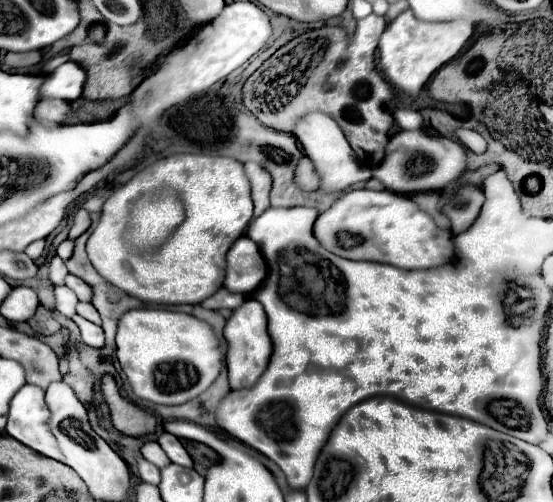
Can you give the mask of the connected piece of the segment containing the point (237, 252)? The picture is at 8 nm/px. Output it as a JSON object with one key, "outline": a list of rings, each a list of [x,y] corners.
{"outline":[[[241,236],[227,252],[227,274],[223,286],[229,292],[249,294],[265,278],[267,266],[257,250],[257,244],[247,236]]]}

